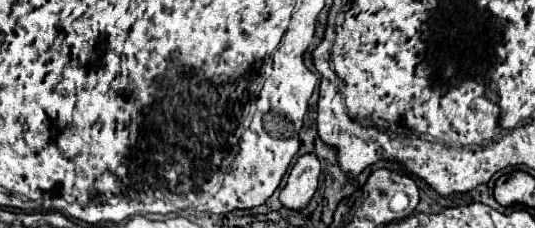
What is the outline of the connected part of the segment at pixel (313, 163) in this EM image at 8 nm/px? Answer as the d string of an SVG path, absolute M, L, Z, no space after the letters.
M308 153L300 157L288 177L286 187L280 191L280 201L288 209L302 209L306 201L314 195L318 187L318 177L320 177L320 159L316 153Z

